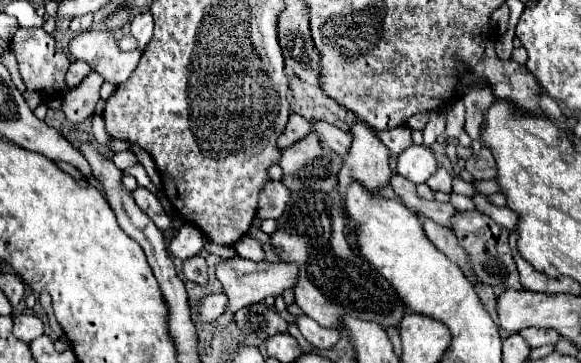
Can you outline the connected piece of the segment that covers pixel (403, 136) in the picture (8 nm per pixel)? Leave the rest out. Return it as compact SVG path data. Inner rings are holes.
M399 125L399 127L389 129L389 131L375 131L375 135L383 141L383 144L392 155L390 167L396 168L398 155L413 144L413 141L411 141L411 129L407 125Z

